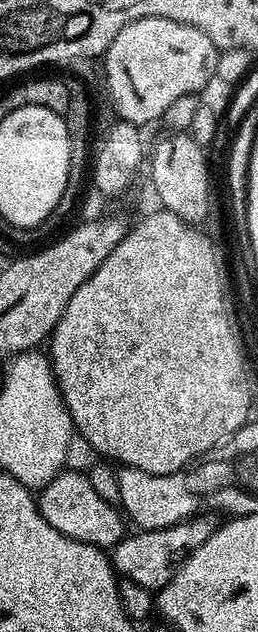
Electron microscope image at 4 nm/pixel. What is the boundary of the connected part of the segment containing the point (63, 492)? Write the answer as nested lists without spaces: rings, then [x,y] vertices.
[[[64,468],[62,473],[38,490],[37,500],[41,515],[49,523],[49,527],[57,527],[61,535],[69,535],[81,543],[98,545],[104,551],[110,550],[125,536],[124,518],[116,506],[101,499],[101,495],[93,491],[93,483],[89,483],[86,472],[78,473],[71,468]]]

